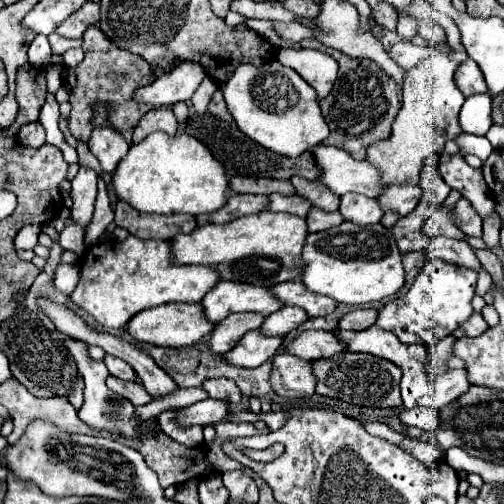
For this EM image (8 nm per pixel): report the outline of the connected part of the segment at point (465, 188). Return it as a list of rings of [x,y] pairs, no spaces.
[[[442,153],[440,175],[452,189],[460,191],[468,201],[472,201],[472,207],[480,213],[480,217],[488,217],[494,211],[494,201],[482,171],[470,167],[462,155]]]

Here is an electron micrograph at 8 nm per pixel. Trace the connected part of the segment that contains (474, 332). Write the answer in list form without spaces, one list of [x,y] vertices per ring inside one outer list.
[[[474,313],[462,327],[460,331],[466,335],[466,337],[478,337],[480,333],[484,333],[488,329],[488,323],[484,321],[482,313]]]

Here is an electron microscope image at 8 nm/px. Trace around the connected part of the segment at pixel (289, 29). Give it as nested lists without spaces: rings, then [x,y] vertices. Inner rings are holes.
[[[274,23],[276,31],[286,37],[288,41],[302,41],[302,39],[316,39],[314,31],[310,31],[308,27],[302,27],[298,23]]]

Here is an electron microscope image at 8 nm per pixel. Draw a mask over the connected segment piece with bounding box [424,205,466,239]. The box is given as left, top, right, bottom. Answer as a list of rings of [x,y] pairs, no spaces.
[[[440,205],[424,223],[424,233],[428,237],[454,237],[454,239],[466,239],[466,235],[452,223],[452,209],[454,207],[444,207]]]

